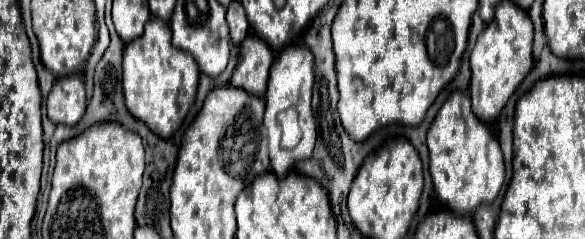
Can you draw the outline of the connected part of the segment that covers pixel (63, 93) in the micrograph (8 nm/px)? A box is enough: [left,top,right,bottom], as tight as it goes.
[47,74,87,126]

